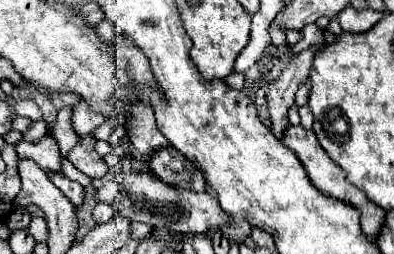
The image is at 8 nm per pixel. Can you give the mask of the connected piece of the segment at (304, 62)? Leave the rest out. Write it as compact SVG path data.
M316 45L310 49L304 49L302 53L294 55L286 69L268 85L266 91L266 101L268 101L268 111L270 111L270 121L272 121L272 133L276 139L284 137L284 131L288 129L288 109L294 105L294 93L302 83L308 81L310 77L310 65L316 55L324 45Z

